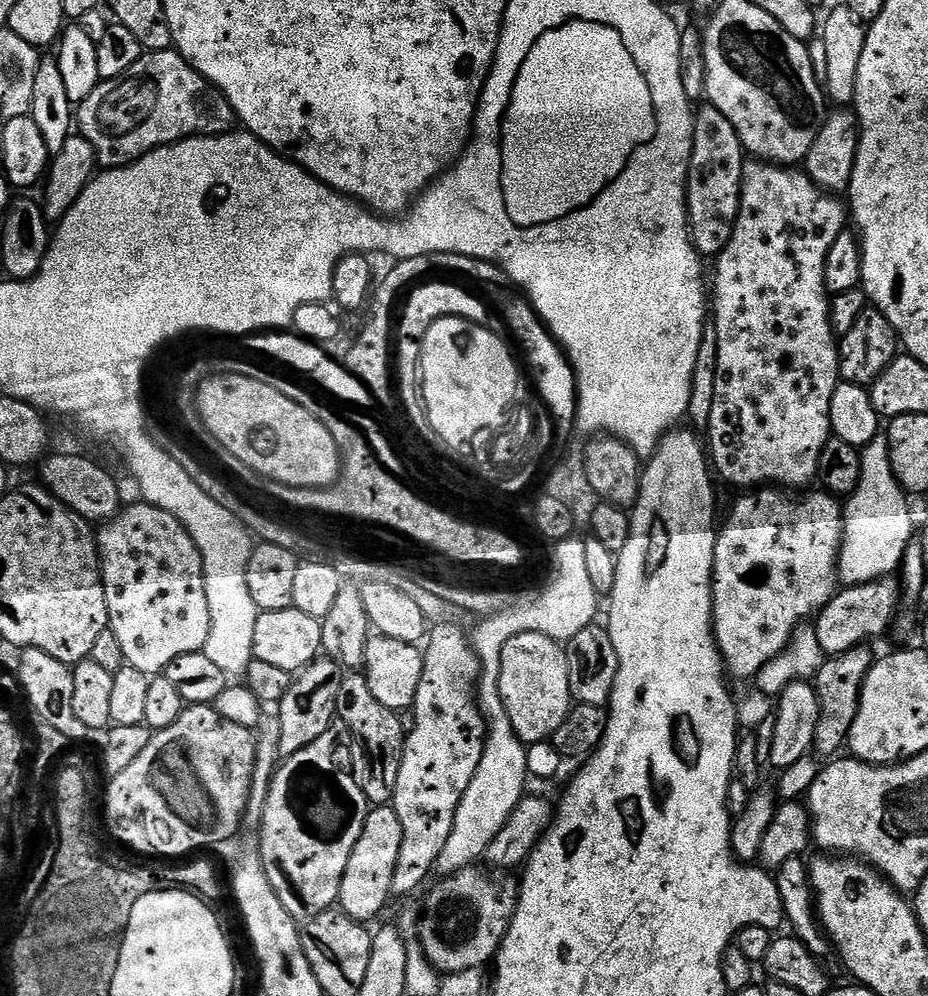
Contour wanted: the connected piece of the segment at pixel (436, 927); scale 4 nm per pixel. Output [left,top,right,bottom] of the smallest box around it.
[419,866,517,974]

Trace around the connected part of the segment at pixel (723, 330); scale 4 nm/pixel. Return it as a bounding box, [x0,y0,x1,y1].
[706,162,846,490]

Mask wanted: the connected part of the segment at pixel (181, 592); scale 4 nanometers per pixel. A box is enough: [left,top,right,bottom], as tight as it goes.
[96,502,210,678]

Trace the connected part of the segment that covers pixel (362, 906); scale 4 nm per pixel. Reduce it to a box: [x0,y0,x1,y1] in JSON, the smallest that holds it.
[339,807,402,922]

